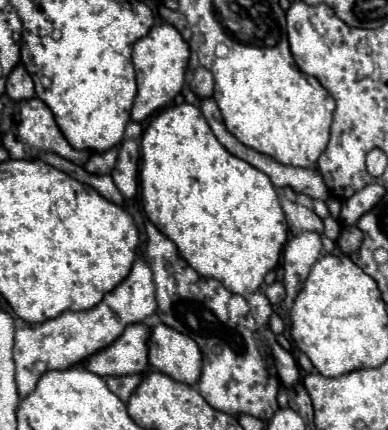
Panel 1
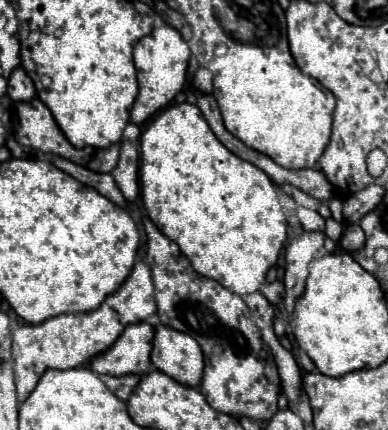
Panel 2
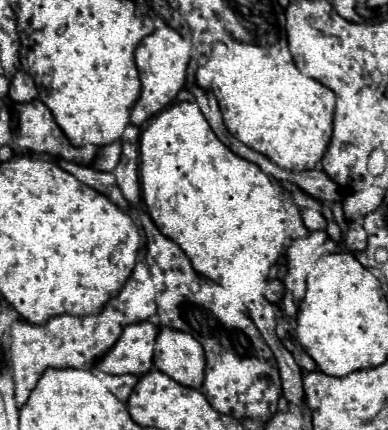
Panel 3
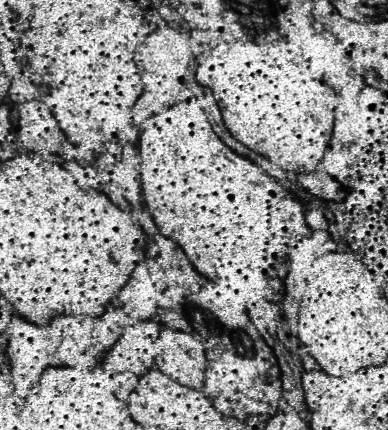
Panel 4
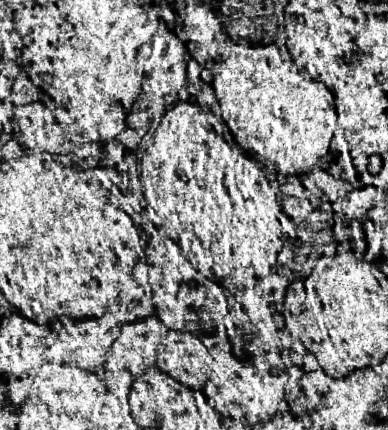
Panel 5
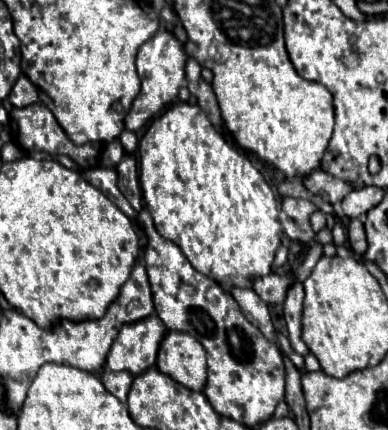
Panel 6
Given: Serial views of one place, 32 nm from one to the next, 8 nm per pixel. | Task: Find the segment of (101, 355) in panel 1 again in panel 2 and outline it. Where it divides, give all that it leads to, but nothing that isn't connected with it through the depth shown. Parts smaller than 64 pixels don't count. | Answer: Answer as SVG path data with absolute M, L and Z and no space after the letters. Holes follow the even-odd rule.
M146 322L128 324L122 336L104 352L90 360L90 368L98 374L124 376L124 374L148 374L150 368L150 340L154 328Z

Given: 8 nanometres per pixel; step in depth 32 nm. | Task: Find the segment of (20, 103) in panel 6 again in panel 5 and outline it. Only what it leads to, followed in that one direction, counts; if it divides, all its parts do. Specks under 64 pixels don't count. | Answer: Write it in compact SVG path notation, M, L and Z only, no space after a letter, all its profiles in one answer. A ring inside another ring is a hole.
M18 76L12 84L12 102L14 104L30 104L38 100L38 90L26 76Z

